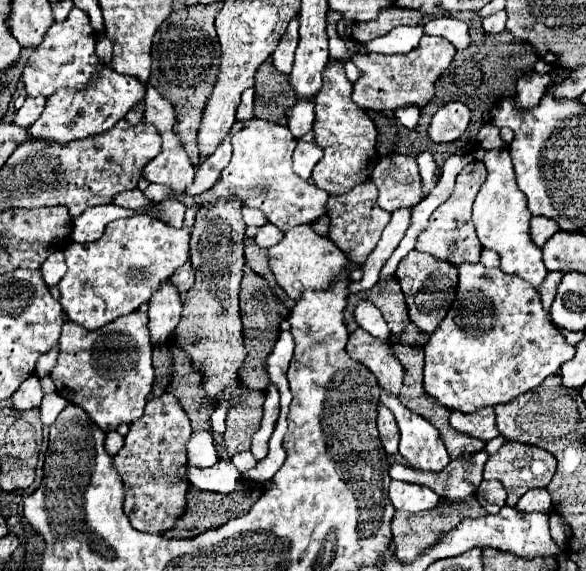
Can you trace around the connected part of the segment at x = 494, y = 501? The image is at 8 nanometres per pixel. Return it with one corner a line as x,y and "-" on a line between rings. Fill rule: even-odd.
482,480
476,490
476,500
486,508
486,512
500,512
506,504
506,490
498,480

